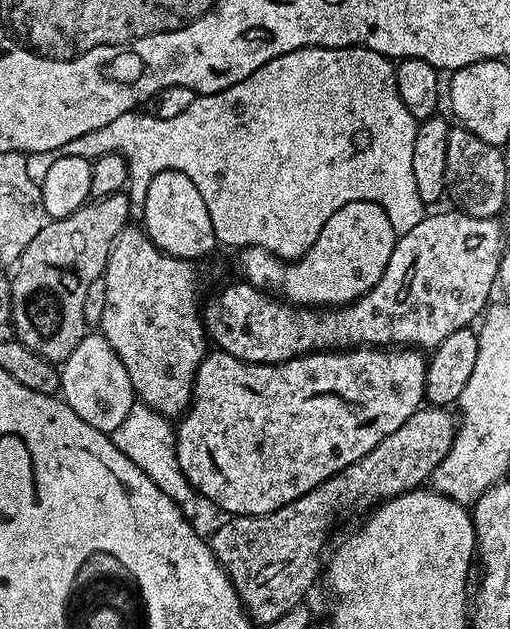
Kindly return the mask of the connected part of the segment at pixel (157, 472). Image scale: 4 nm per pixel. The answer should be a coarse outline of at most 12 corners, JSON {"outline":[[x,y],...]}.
{"outline":[[136,402],[112,439],[187,520],[200,500],[180,470],[176,428]]}

